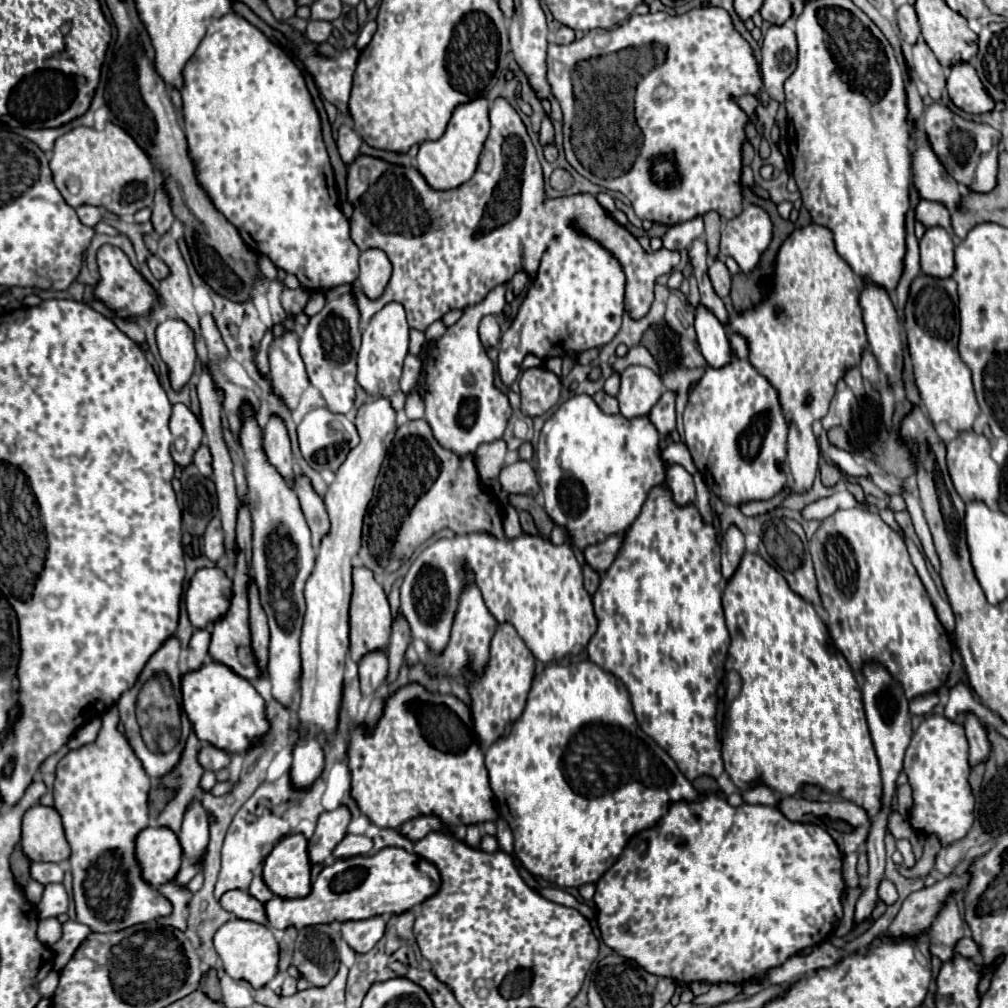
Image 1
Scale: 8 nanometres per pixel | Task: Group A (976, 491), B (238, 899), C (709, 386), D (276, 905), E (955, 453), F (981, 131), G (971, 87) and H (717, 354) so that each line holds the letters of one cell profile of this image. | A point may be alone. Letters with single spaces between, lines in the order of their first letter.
A E
B
C
D
F
G
H

